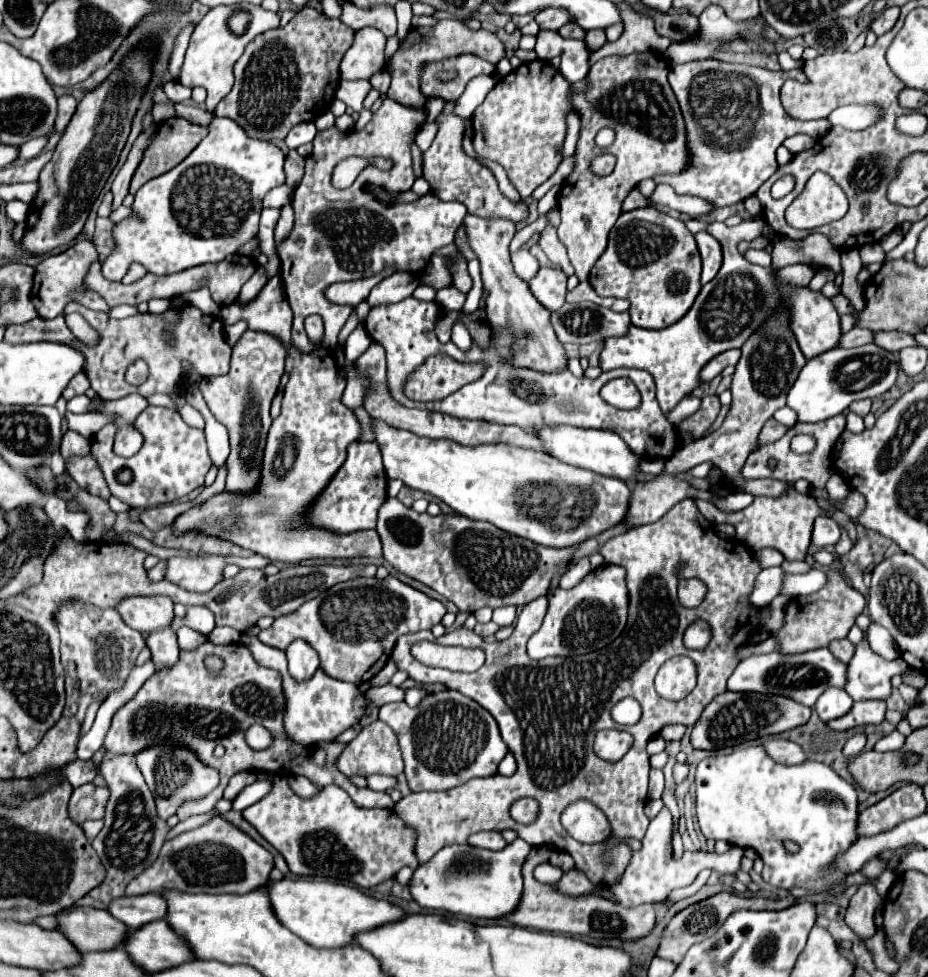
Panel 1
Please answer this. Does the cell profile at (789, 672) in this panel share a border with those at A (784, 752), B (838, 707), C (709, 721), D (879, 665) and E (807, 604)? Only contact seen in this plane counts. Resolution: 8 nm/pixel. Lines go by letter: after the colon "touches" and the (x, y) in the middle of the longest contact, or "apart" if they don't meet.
A: apart
B: touches (824, 691)
C: touches (774, 694)
D: touches (847, 675)
E: touches (801, 653)

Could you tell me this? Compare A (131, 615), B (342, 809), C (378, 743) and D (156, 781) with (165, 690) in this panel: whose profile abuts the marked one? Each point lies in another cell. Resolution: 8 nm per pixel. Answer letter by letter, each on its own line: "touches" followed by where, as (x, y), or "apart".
A: apart
B: touches (353, 800)
C: touches (338, 767)
D: touches (197, 755)

